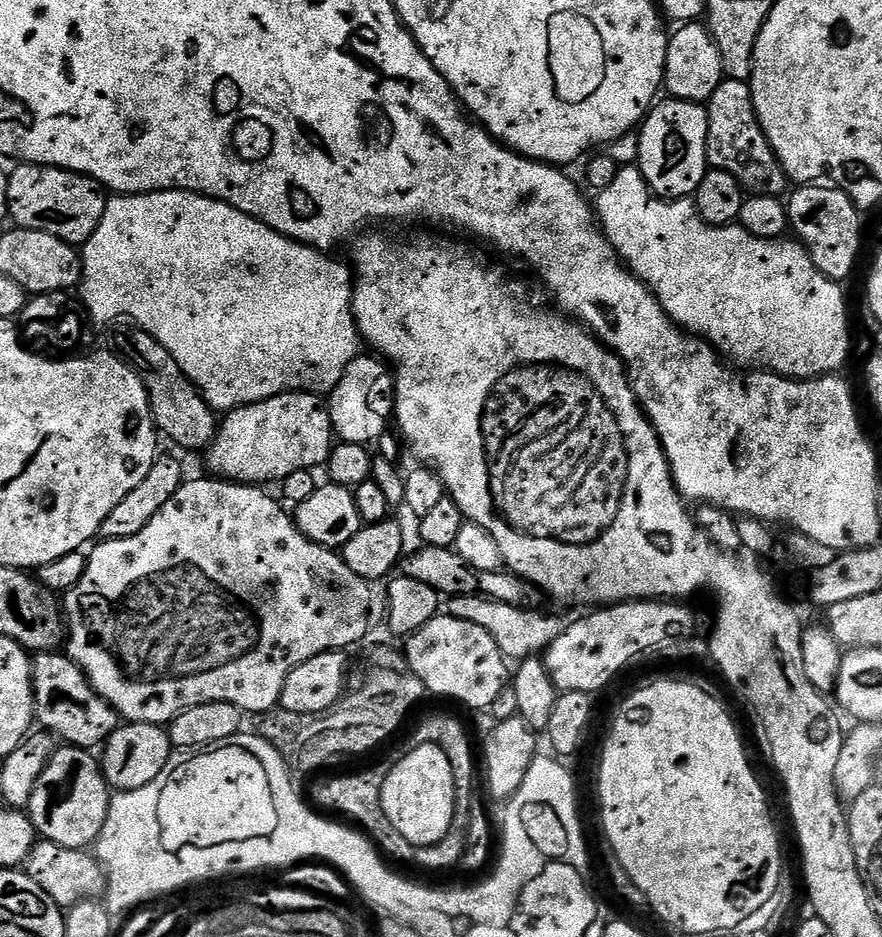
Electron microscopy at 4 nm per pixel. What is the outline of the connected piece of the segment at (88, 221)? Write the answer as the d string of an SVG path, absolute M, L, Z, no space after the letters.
M17 163L8 177L8 216L11 223L18 228L42 230L46 234L54 234L54 238L62 238L73 246L82 246L94 234L98 222L102 222L102 214L106 210L110 196L103 184L94 178L84 176L81 172L71 172L65 168L52 168L48 164Z

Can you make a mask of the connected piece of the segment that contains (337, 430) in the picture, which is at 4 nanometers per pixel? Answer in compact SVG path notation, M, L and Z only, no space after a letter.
M370 354L356 356L346 366L334 391L329 393L327 405L333 435L341 443L371 445L370 442L383 434L387 420L389 423L395 413L395 377L381 359Z

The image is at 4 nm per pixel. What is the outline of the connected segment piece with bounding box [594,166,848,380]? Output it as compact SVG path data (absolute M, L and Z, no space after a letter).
M632 166L632 168L621 167L620 173L614 178L614 182L610 182L610 186L599 189L597 196L600 197L594 200L594 211L600 225L600 231L604 233L604 237L610 242L613 250L620 255L628 271L634 273L654 293L656 301L660 303L664 313L685 332L691 332L692 335L707 340L717 352L727 357L733 365L744 370L774 372L777 376L783 376L789 380L811 380L817 376L831 376L841 371L840 367L848 360L848 304L844 301L843 290L840 289L843 287L837 281L828 280L820 273L818 266L814 266L814 262L808 251L804 249L803 244L792 238L781 238L779 240L754 238L754 234L750 234L736 224L723 226L705 224L696 212L696 205L691 199L671 201L655 195L647 182L644 181L644 175L640 173L639 167L636 166Z

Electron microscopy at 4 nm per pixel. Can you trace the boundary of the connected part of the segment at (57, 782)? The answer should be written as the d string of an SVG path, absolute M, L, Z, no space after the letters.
M60 746L53 752L46 770L42 770L26 811L43 839L58 846L88 850L102 834L112 796L101 761L92 756L95 755L86 748Z

